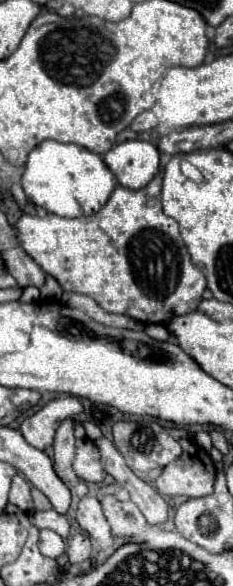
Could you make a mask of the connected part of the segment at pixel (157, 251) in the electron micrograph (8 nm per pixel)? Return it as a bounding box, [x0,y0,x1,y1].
[16,175,206,323]

